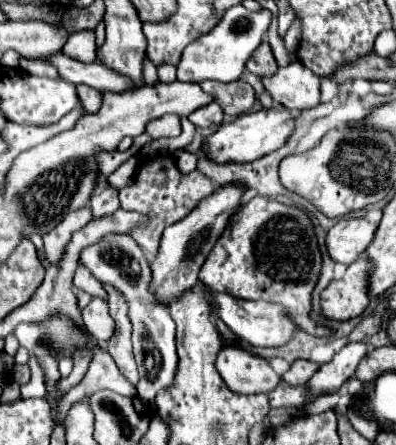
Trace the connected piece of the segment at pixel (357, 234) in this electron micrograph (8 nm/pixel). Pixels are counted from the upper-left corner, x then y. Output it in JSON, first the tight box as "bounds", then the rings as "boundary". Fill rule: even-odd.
{"bounds":[327,217,375,265],"boundary":[[[349,217],[339,221],[327,233],[327,251],[337,263],[351,265],[375,237],[375,223],[369,223],[365,217]]]}

